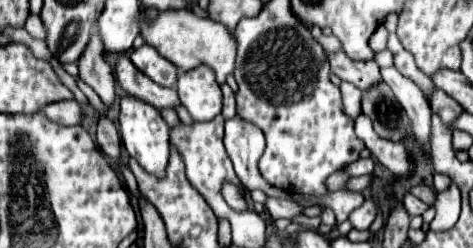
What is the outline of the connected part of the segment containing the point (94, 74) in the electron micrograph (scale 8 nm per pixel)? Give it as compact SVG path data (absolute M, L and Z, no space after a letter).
M92 34L82 58L78 60L78 66L80 66L80 78L96 90L96 94L102 98L106 106L110 106L116 98L114 90L116 78L112 66L106 62L98 34Z

